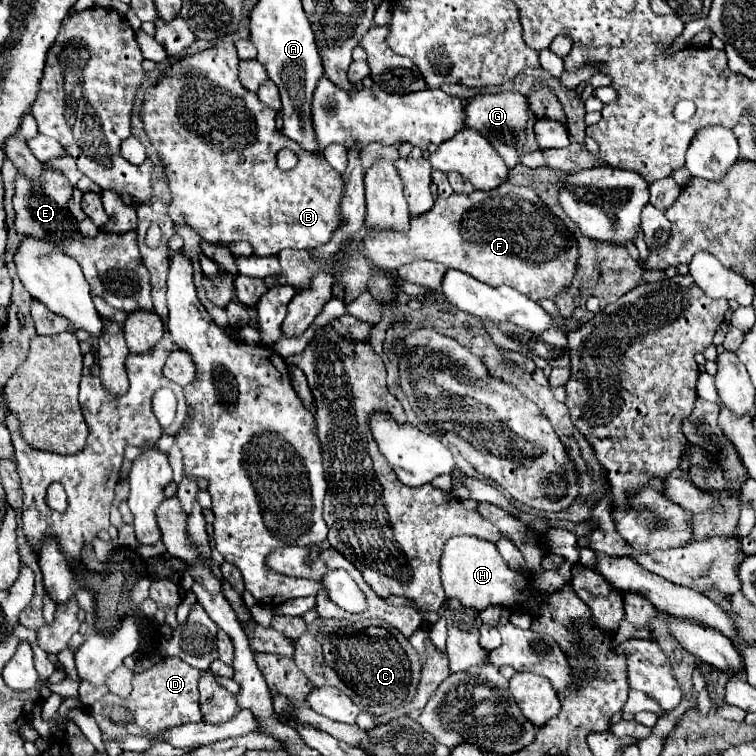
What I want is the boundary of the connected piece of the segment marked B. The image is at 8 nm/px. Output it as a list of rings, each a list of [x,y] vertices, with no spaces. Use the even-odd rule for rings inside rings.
[[[234,44],[214,46],[214,48],[208,48],[208,50],[196,52],[196,54],[184,56],[180,62],[170,62],[168,66],[164,66],[162,74],[158,76],[158,80],[156,80],[158,84],[146,88],[144,104],[140,108],[140,120],[144,124],[144,130],[146,130],[146,136],[148,136],[150,144],[156,148],[156,152],[160,156],[160,162],[164,164],[164,170],[166,170],[166,184],[170,186],[170,192],[172,192],[168,214],[170,214],[174,224],[188,224],[190,228],[194,228],[208,242],[218,242],[218,240],[222,240],[222,242],[240,242],[240,240],[246,240],[246,242],[252,244],[256,256],[274,256],[280,250],[284,250],[282,246],[298,246],[298,250],[312,250],[316,246],[322,246],[332,238],[334,230],[340,226],[338,204],[340,204],[342,186],[344,186],[342,176],[338,172],[334,172],[334,168],[330,168],[330,164],[326,164],[320,150],[318,152],[306,152],[298,142],[286,138],[276,128],[276,114],[278,112],[272,110],[272,108],[266,108],[254,92],[248,92],[240,84],[240,80],[238,80],[238,62],[240,60],[236,56],[236,46]],[[284,148],[290,148],[298,154],[298,164],[288,172],[284,172],[276,166],[276,154]]]

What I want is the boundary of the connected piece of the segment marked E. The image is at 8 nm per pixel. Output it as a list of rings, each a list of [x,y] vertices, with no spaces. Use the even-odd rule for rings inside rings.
[[[42,164],[42,176],[38,180],[26,180],[22,174],[18,174],[14,194],[16,232],[20,236],[38,236],[38,240],[52,240],[58,244],[58,248],[62,248],[82,266],[92,292],[102,296],[110,306],[126,310],[128,314],[134,310],[152,310],[150,272],[142,264],[136,230],[128,230],[120,236],[100,230],[94,238],[84,238],[66,206],[72,190],[74,186],[68,182],[68,178],[62,172],[52,170],[48,164]]]

